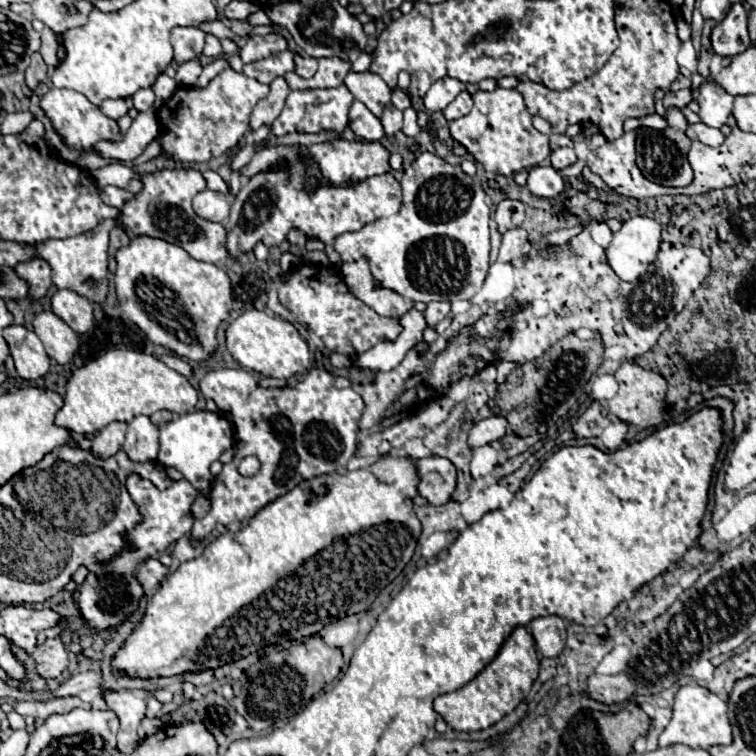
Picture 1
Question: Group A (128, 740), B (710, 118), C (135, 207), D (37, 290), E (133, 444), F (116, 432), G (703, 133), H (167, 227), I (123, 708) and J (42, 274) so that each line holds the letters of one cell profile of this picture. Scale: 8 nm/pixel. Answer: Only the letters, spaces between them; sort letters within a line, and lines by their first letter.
A I
B
C H
D J
E
F
G

